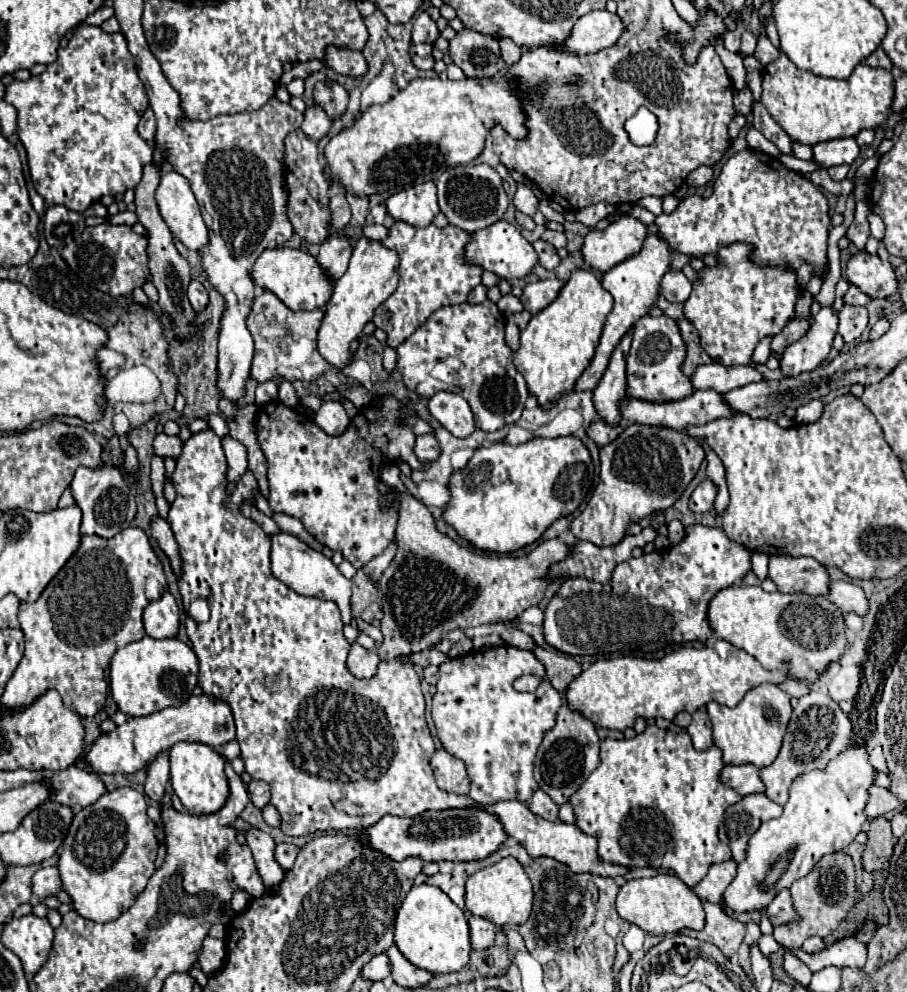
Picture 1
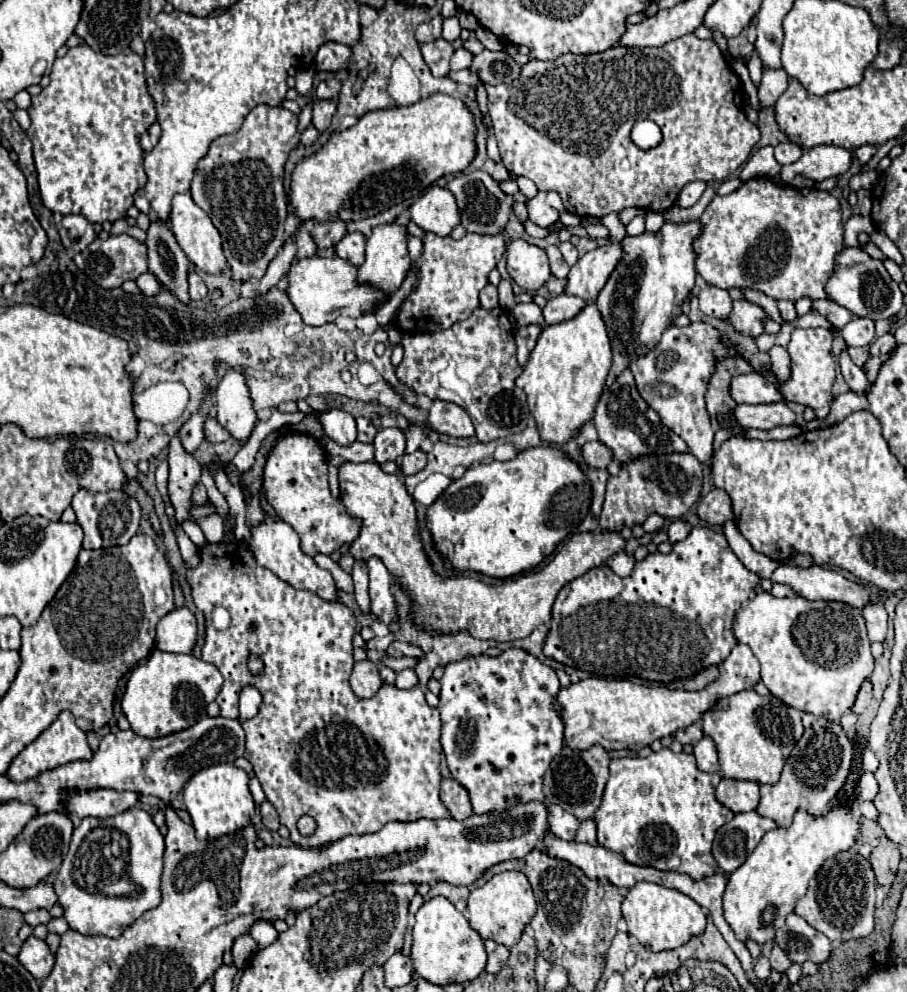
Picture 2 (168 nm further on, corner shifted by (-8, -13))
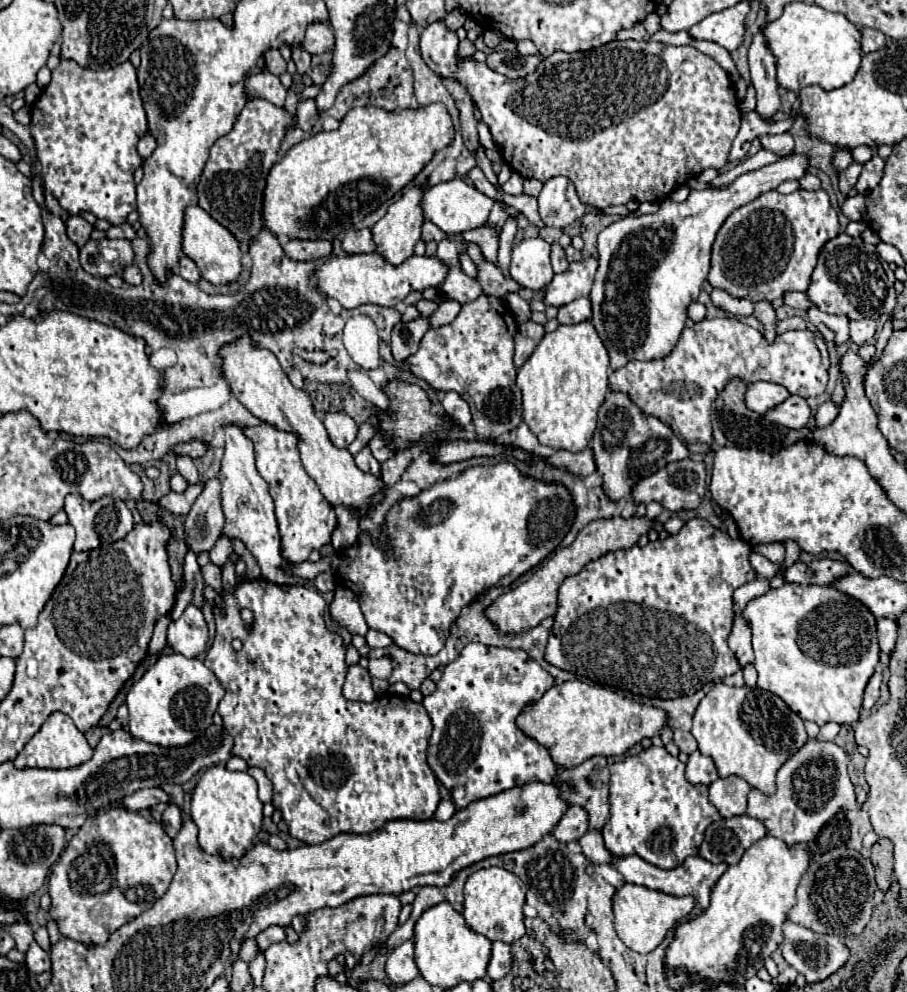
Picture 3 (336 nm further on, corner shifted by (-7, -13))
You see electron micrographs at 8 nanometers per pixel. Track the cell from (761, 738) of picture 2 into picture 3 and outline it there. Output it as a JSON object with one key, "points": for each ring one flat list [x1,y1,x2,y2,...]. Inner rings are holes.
{"points":[[719,682,699,704,695,716,693,716,693,728,691,734,695,736,699,744,699,752,705,756,711,756,715,760,715,766,719,770,721,778,727,778,731,774,741,776,747,780,753,788,763,790,765,794,775,792,775,774,795,754,805,742,807,742,807,732,803,726,803,720,775,694,761,690,761,688,731,688]]}

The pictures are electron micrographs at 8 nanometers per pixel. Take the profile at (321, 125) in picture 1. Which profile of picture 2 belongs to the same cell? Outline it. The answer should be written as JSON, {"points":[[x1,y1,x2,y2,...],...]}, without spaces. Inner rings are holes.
{"points":[[318,100,314,104,314,116,312,116,312,124,318,130,326,130,330,126,330,120,336,112,336,102,334,100]]}

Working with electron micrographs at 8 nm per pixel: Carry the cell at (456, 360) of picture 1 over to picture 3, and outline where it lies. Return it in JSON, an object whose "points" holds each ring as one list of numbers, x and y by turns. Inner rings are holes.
{"points":[[481,294,475,302,463,304,459,316,451,324,437,328,437,330,429,330,423,336,419,350,413,356,409,356,405,362,409,364,413,376,425,380,433,390,457,392,461,398,465,398,467,404,471,406,473,416,475,416,477,434,487,438,487,440,495,440,501,434,515,430,523,420,521,390,515,386,517,370,515,370,515,364,513,364,513,334,515,334,515,322,513,322,507,306,503,304,503,300,497,298,497,296]]}

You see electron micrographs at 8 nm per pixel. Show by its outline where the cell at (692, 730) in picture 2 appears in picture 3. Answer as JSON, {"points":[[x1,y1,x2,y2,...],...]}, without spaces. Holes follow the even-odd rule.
{"points":[[675,730,675,744,679,746,679,750,681,752,685,752,685,754,691,754,691,752,695,752,697,750,697,740,693,738,693,734,691,732,683,732,683,730]]}

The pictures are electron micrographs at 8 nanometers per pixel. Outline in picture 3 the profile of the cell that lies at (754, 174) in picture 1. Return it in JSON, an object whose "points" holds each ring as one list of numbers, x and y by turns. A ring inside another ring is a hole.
{"points":[[777,190,765,192,757,196,753,202,733,210,729,218,717,232,711,256,711,270,707,282,713,288,727,290,731,296,737,298,751,298,753,302,759,300,777,300,783,298,787,292,807,292,811,284,811,272,815,270,819,252,823,246,839,234,839,220,837,212,829,202,827,192,815,190,795,190,793,194,779,194]]}

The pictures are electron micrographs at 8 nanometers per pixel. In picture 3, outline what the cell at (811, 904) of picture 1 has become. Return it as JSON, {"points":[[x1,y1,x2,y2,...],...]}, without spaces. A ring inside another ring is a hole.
{"points":[[845,846,833,848,817,856,807,868,797,890,797,904,789,912,789,920,819,934,857,936,871,918,875,888,875,872,869,858,863,858,861,852]]}

